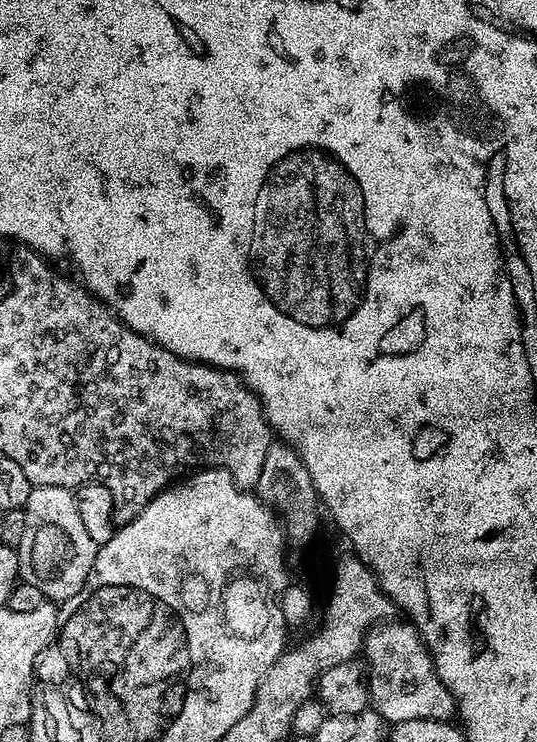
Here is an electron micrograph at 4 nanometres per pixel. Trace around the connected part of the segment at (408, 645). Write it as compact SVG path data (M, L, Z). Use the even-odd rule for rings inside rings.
M410 622L392 623L374 624L364 635L362 660L366 665L371 711L379 714L389 725L431 716L436 720L451 721L457 715L456 699L438 678L432 656L424 647L416 627Z

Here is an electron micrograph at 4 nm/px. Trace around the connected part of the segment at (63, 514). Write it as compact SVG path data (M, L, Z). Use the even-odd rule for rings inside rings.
M58 486L33 487L24 507L26 530L18 551L20 554L20 580L42 590L49 601L63 602L70 599L92 573L97 544L78 514L78 502L71 488Z

